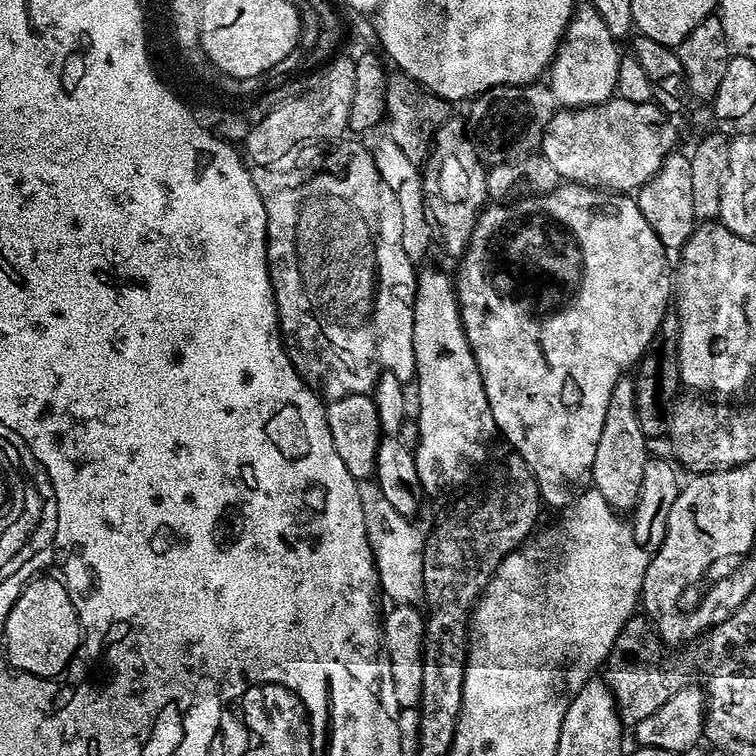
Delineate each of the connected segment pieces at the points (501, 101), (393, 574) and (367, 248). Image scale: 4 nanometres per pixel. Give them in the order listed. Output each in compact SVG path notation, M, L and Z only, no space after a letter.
M544 82L494 86L475 97L470 107L472 113L466 119L466 128L474 137L480 159L488 166L535 153L540 147L544 127L558 111L552 89Z
M374 482L360 484L360 501L362 502L362 514L366 522L366 534L372 547L372 557L376 559L376 573L380 579L380 591L385 597L392 599L393 605L410 604L413 606L421 603L424 595L422 586L422 558L424 557L425 533L420 533L420 528L409 517L398 514L390 502L386 502L386 494Z
M363 145L353 149L352 167L344 180L324 179L312 180L312 184L304 184L304 188L288 188L286 177L272 168L256 168L253 171L254 186L258 186L258 194L262 194L262 202L266 206L266 226L268 227L268 273L272 279L272 289L276 299L276 313L280 319L280 334L284 348L288 352L290 362L296 372L303 378L313 392L325 401L346 398L350 394L368 394L375 388L378 378L383 372L394 374L402 382L415 377L414 362L414 298L416 297L417 265L406 254L402 246L402 213L398 207L396 192L386 182L382 182L382 174L378 174L378 166L374 166L374 158Z

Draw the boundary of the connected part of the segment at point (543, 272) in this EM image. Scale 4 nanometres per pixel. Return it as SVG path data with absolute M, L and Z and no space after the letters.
M561 182L555 189L550 192L545 192L539 197L540 204L532 204L528 208L529 216L516 216L516 212L510 205L504 204L508 202L492 202L481 211L480 217L476 220L476 225L472 231L472 237L468 243L468 248L464 252L462 259L459 261L460 269L454 272L454 283L456 285L456 301L460 307L460 317L462 318L462 326L466 338L472 347L474 358L478 362L478 370L482 374L482 386L486 386L486 398L490 402L490 414L494 414L494 422L496 423L499 435L505 436L508 439L508 444L515 455L520 456L526 462L526 466L530 466L530 470L534 474L534 478L538 481L538 490L540 491L541 501L545 505L548 504L552 508L567 509L577 495L589 487L592 483L592 467L594 466L594 454L598 451L598 438L602 438L602 422L606 422L606 406L610 406L610 394L614 394L614 386L625 375L624 372L631 369L633 366L640 363L640 357L643 356L645 350L654 343L656 331L662 322L662 318L670 311L670 301L674 296L674 272L668 268L669 249L665 248L651 229L650 224L646 222L646 218L642 215L642 210L638 210L635 199L631 195L623 192L606 192L602 188L588 188L584 184L569 184Z

